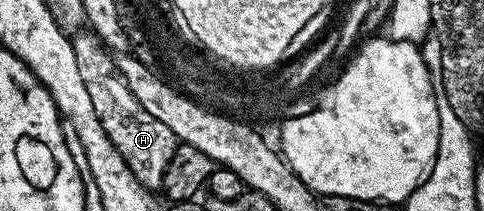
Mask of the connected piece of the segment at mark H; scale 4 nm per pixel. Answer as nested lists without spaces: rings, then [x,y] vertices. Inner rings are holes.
[[[74,35],[72,42],[75,63],[79,66],[83,83],[87,85],[87,94],[95,105],[95,115],[103,124],[103,130],[107,132],[107,138],[111,138],[115,150],[123,154],[123,162],[127,162],[131,174],[135,174],[138,182],[150,190],[160,189],[167,166],[171,162],[171,154],[175,154],[179,141],[175,134],[171,134],[169,127],[163,126],[163,122],[158,122],[152,114],[143,110],[143,106],[139,106],[138,99],[135,94],[131,94],[127,82],[121,76],[110,49],[96,35],[85,35]]]

